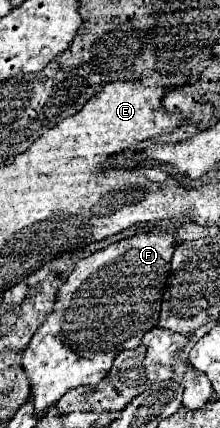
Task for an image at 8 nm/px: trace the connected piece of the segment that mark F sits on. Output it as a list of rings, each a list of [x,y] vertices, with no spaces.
[[[135,234],[131,238],[123,238],[83,260],[79,260],[65,280],[65,284],[57,290],[53,312],[47,320],[37,328],[29,346],[23,352],[23,368],[31,382],[33,404],[37,412],[47,410],[55,404],[67,390],[95,384],[107,376],[115,356],[121,350],[139,346],[145,332],[157,326],[161,298],[165,292],[165,282],[171,270],[171,256],[175,250],[173,234]]]

